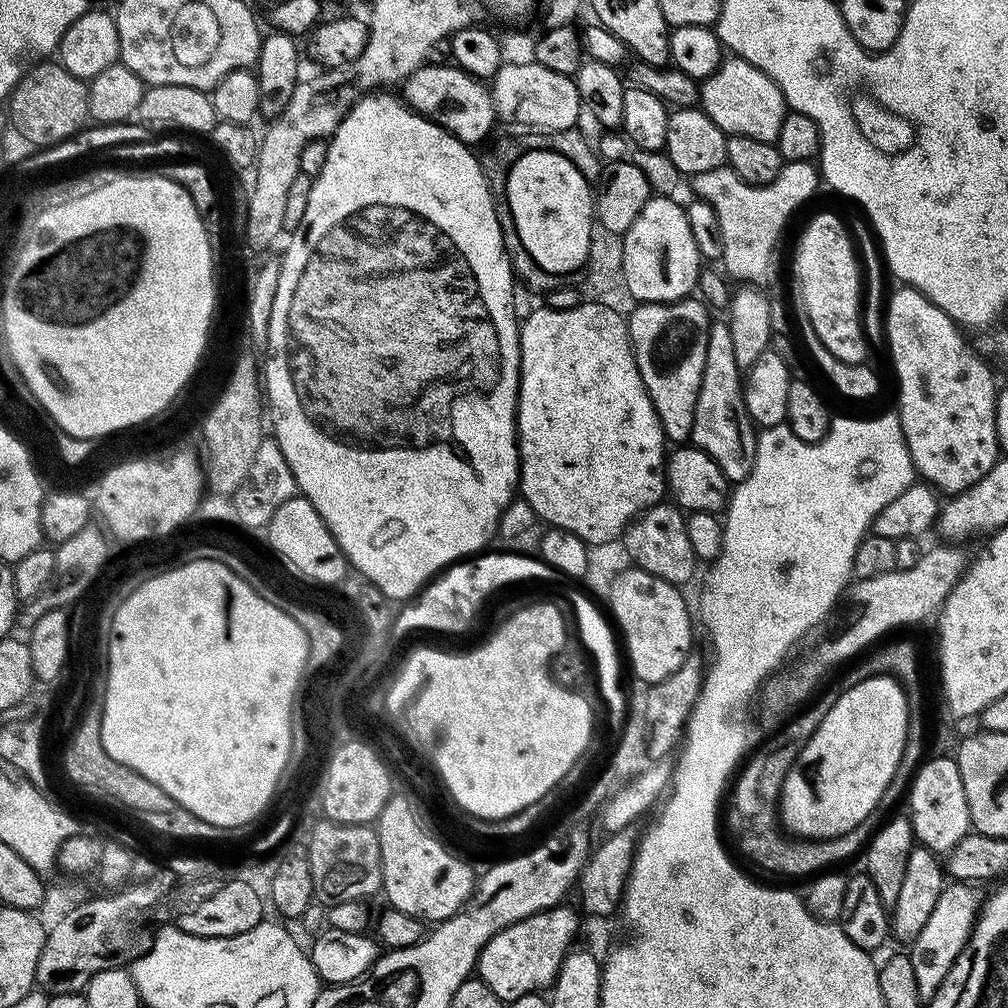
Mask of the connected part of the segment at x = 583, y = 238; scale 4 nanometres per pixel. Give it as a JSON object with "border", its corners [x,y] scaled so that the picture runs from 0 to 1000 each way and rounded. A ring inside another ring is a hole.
{"border":[[[533,149],[516,155],[503,168],[504,194],[502,200],[508,209],[510,224],[518,236],[518,244],[546,272],[557,276],[563,270],[574,271],[583,261],[585,236],[589,225],[589,187],[586,187],[584,176],[578,175],[559,151],[551,149]]]}

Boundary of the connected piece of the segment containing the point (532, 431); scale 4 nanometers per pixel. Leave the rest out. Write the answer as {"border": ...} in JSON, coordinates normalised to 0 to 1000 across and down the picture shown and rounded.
{"border":[[[578,300],[572,306],[536,306],[524,314],[519,314],[516,327],[516,393],[512,397],[512,436],[516,441],[515,491],[526,498],[541,521],[557,524],[565,530],[573,530],[579,539],[586,542],[612,535],[619,525],[642,504],[656,499],[661,492],[661,434],[653,411],[647,402],[645,391],[637,379],[637,371],[627,349],[627,337],[623,333],[620,314],[596,302]]]}

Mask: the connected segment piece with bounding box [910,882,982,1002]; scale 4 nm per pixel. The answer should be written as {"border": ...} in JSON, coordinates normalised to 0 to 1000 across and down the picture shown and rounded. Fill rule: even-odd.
{"border":[[[960,875],[941,876],[935,883],[919,919],[915,919],[915,927],[904,934],[903,947],[914,993],[923,993],[927,986],[931,986],[933,976],[938,966],[942,966],[946,954],[952,949],[952,943],[960,938],[960,933],[964,930],[964,922],[968,920],[968,910],[972,908],[974,900],[974,888],[972,889],[968,881],[971,880]]]}

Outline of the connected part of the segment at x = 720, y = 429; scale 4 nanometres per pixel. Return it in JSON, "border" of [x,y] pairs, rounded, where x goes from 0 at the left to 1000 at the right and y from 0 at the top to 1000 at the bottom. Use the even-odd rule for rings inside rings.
{"border":[[[721,323],[703,324],[702,342],[700,343],[700,363],[696,367],[696,379],[692,387],[692,399],[688,403],[688,423],[687,424],[686,439],[695,444],[708,458],[712,458],[712,466],[724,478],[739,476],[748,462],[750,453],[750,435],[752,429],[748,424],[738,398],[738,378],[736,367],[732,363],[732,355],[728,355],[728,335]]]}

